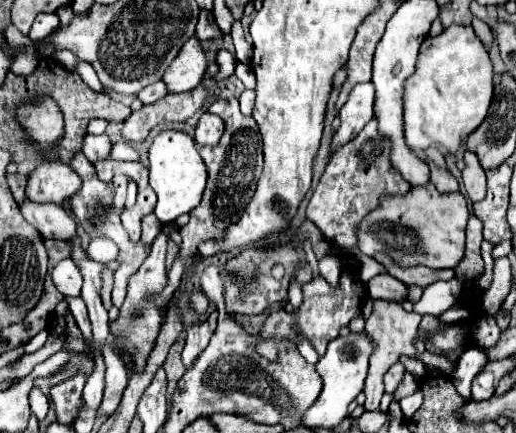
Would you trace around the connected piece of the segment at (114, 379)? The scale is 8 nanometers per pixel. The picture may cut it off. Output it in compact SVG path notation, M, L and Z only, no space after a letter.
M111 343L101 345L101 357L105 361L105 393L103 393L103 403L99 407L97 415L111 415L117 407L119 401L123 397L123 391L129 383L129 369L121 357L121 353L117 353L117 349L113 349Z

